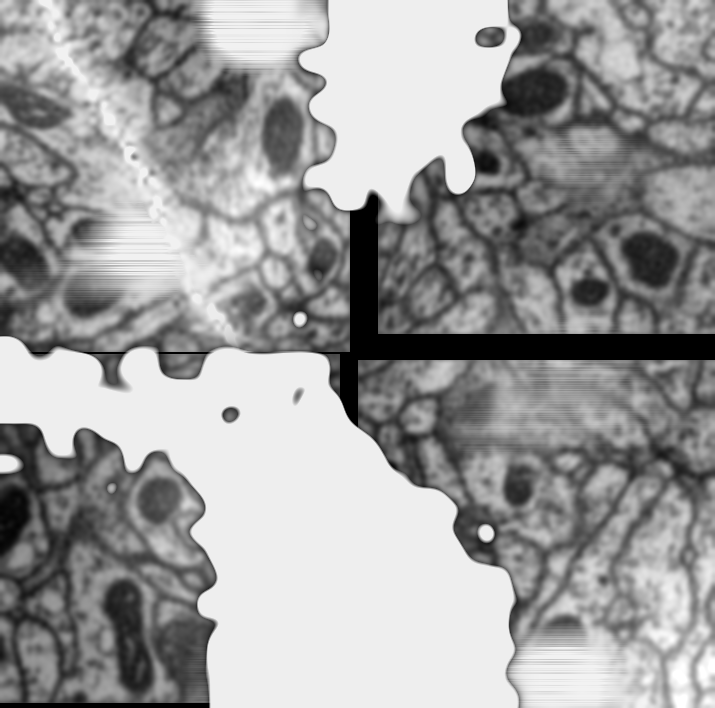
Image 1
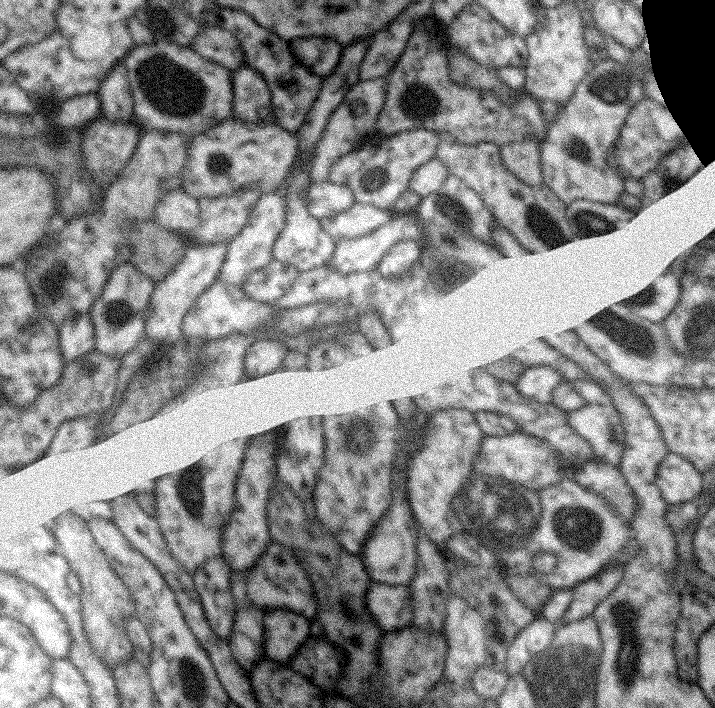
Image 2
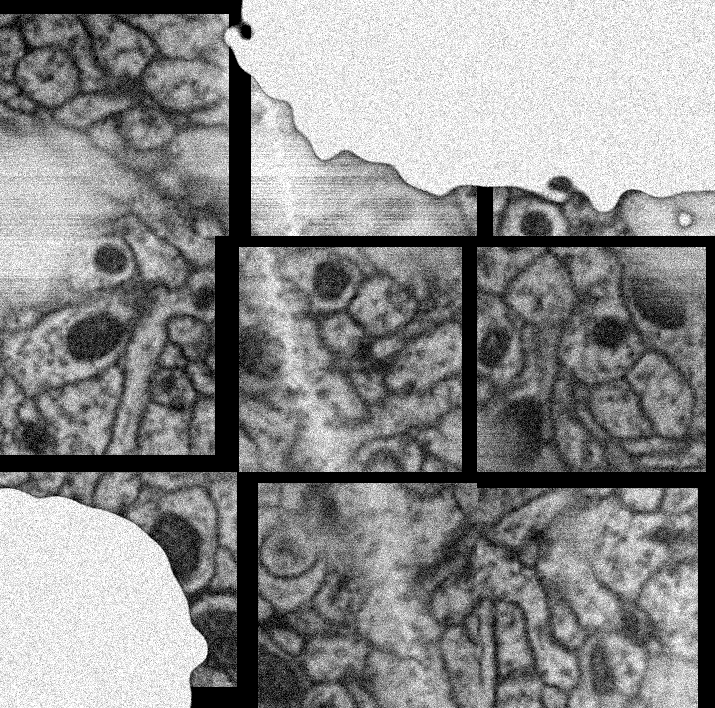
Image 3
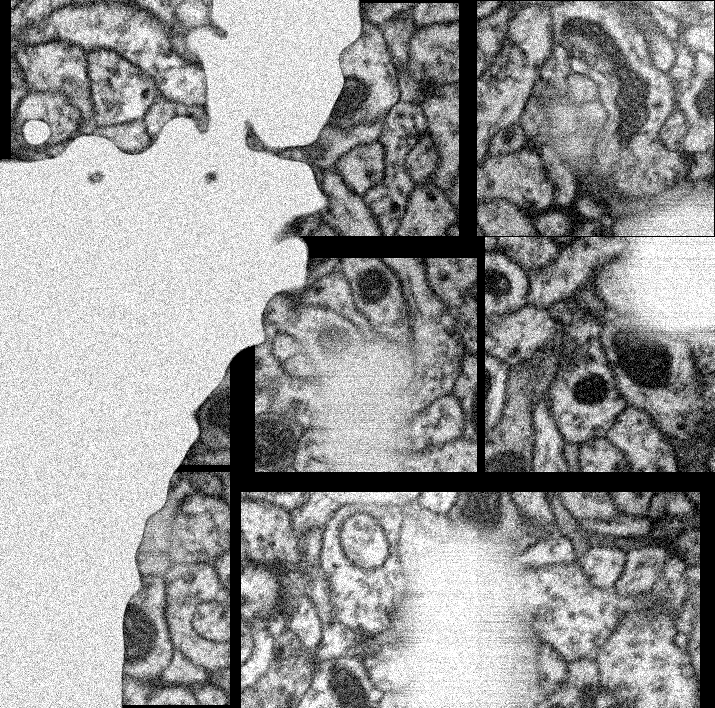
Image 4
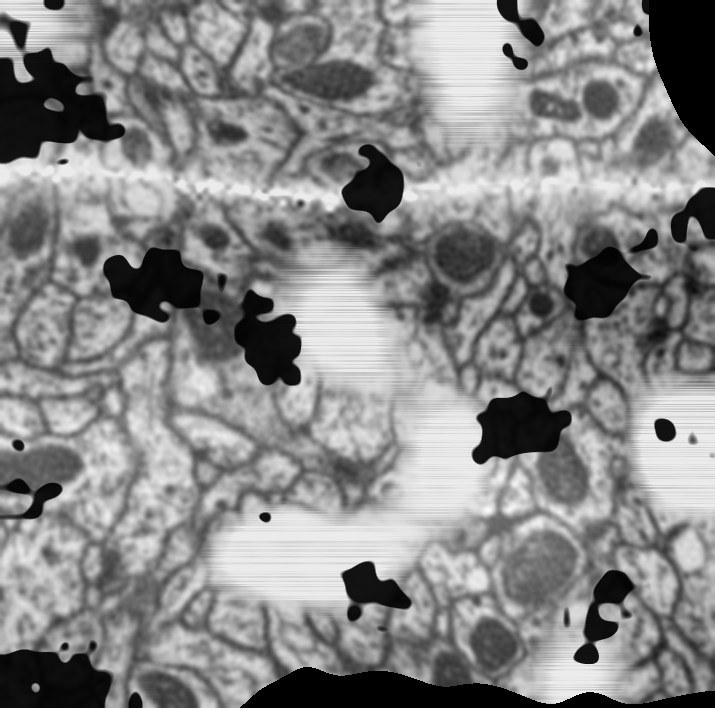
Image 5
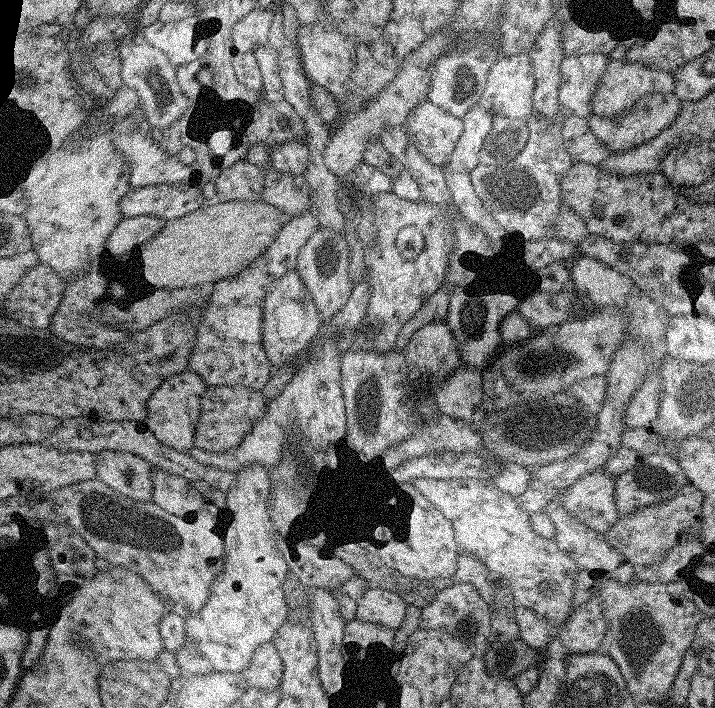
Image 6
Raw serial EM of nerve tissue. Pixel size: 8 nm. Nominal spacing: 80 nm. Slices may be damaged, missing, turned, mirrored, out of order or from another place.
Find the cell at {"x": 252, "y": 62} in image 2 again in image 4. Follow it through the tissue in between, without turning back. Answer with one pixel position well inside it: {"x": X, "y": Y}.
{"x": 404, "y": 125}

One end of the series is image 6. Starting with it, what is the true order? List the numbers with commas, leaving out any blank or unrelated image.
6, 5, 3, 4, 1, 2

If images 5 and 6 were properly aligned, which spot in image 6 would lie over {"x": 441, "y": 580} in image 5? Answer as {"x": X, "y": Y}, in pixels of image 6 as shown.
{"x": 478, "y": 698}

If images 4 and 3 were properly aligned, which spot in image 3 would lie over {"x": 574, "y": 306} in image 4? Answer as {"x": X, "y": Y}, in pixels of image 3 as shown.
{"x": 583, "y": 251}

